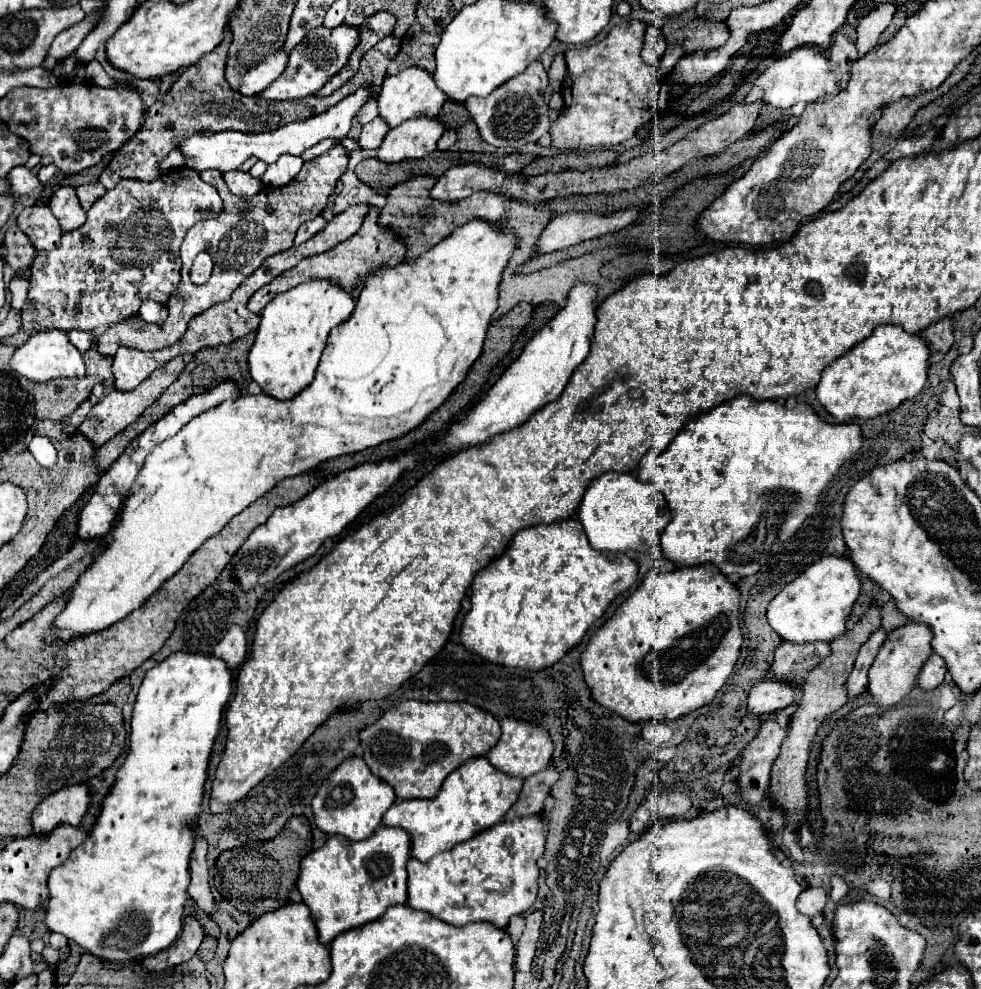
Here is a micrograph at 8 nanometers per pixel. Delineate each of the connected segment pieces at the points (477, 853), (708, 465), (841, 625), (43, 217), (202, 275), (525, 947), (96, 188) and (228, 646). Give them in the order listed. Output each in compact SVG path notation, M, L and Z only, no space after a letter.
M542 814L526 816L522 820L504 820L468 842L454 846L442 854L436 854L430 862L422 864L416 858L408 860L408 906L414 910L428 912L452 926L464 926L470 922L490 922L492 926L504 930L514 914L524 914L534 904L538 894L538 866L536 860L544 854L544 832Z
M738 396L718 408L690 420L662 454L648 454L638 468L640 482L652 482L664 494L672 522L662 534L662 550L676 566L700 566L712 562L724 576L754 576L778 548L796 534L814 512L820 492L838 468L862 446L856 424L828 424L808 404L786 408L778 402L756 402Z
M824 556L774 596L768 604L766 618L770 618L768 624L782 640L794 644L832 642L846 632L846 618L858 594L860 580L854 564L844 556Z
M30 206L18 214L18 228L30 238L32 246L40 252L58 248L62 230L48 206Z
M200 252L196 256L192 268L190 268L190 280L192 280L192 284L196 284L196 286L204 284L208 280L210 272L212 272L212 260L210 260L210 256L206 252Z
M530 912L524 916L526 918L526 926L524 932L520 936L520 940L514 942L516 948L516 972L528 972L532 968L532 960L534 960L534 952L536 952L536 940L540 936L540 926L542 926L542 912Z
M100 182L84 184L84 186L78 186L78 188L76 188L76 196L78 196L78 200L80 200L80 204L82 204L84 210L90 210L90 206L92 206L100 196L104 196L104 192L106 192L106 188L104 188Z
M232 626L226 636L216 644L216 648L212 650L212 656L224 660L228 664L228 668L236 668L248 652L248 644L246 644L246 634L240 626Z

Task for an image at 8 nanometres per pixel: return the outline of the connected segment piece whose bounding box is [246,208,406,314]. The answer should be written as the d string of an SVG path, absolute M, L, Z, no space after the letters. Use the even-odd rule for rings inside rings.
M370 208L368 214L366 214L366 218L364 218L364 222L362 222L362 226L360 226L360 230L352 238L348 238L342 244L330 248L328 252L322 252L322 254L310 256L306 260L300 260L294 268L290 268L288 272L284 272L278 278L274 278L268 286L260 288L260 292L256 292L250 298L250 302L248 302L246 308L250 312L254 312L254 314L260 314L264 310L264 306L276 294L286 292L286 290L290 290L290 288L294 288L294 286L298 286L302 282L318 280L318 278L320 280L332 280L334 284L340 284L340 288L344 288L346 292L350 292L350 296L354 296L354 300L356 300L360 296L360 290L364 288L366 278L372 274L372 270L380 268L380 266L392 268L394 264L400 264L404 260L404 256L406 256L406 246L392 232L388 232L388 230L384 230L384 228L378 226L378 214L380 214L380 210ZM390 260L394 260L394 262L390 262Z

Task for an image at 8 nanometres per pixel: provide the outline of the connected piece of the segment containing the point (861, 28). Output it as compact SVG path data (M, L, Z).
M880 4L874 12L870 12L868 16L864 16L860 20L860 24L856 28L856 32L858 32L856 48L858 48L860 56L868 54L876 46L880 34L890 26L894 14L896 14L896 6L892 6L892 4Z

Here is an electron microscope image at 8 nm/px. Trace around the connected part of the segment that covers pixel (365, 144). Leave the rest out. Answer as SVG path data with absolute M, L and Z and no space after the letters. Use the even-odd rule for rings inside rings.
M374 118L370 124L366 124L360 132L360 138L358 138L358 144L362 150L372 150L372 148L378 148L386 136L388 128L386 124L380 120L380 118Z

